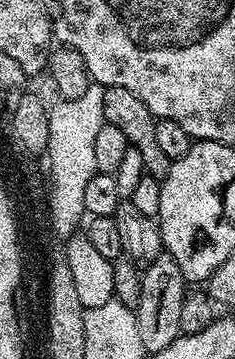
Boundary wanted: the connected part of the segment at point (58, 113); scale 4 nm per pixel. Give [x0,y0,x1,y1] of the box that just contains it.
[47,82,106,241]

